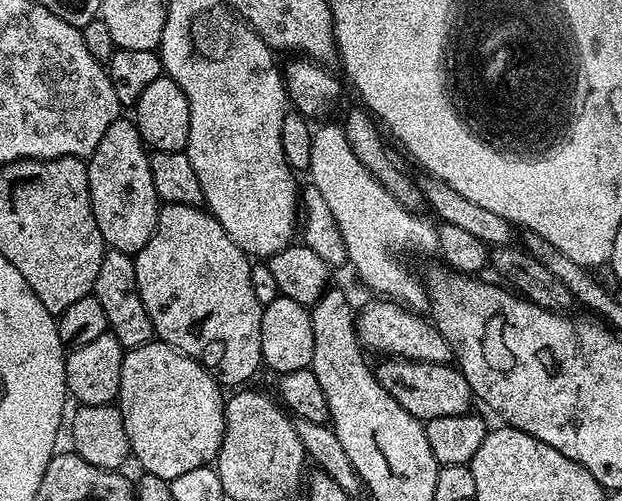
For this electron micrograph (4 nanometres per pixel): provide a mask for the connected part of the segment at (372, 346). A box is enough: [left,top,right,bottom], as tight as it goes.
[356,298,453,364]

